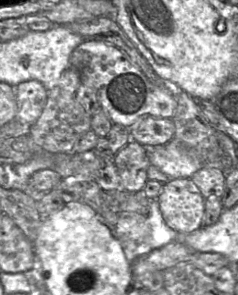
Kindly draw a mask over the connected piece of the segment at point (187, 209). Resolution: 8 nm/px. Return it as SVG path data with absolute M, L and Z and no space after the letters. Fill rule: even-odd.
M191 178L170 179L157 198L166 225L183 236L203 226L205 198Z

